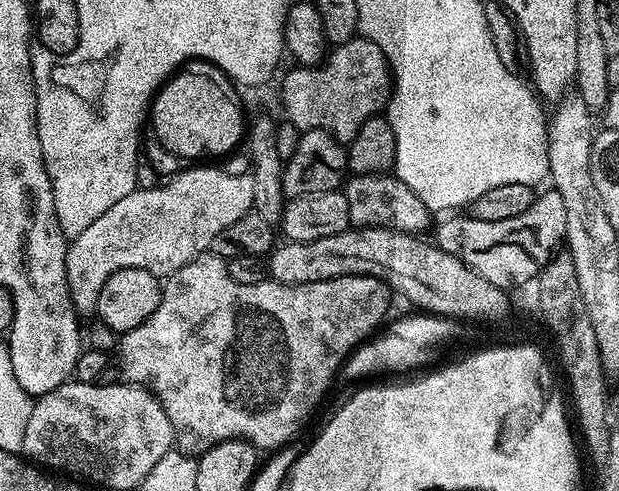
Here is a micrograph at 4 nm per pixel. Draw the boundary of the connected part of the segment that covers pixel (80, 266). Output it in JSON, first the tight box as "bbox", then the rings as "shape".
{"bbox":[66,165,254,316],"shape":[[[194,165],[189,169],[183,169],[177,175],[167,178],[159,187],[146,187],[135,189],[132,193],[128,193],[128,197],[120,197],[120,201],[116,201],[116,205],[112,205],[112,209],[108,209],[108,213],[103,213],[100,217],[96,217],[96,221],[92,221],[92,225],[88,225],[88,229],[84,229],[84,233],[80,233],[75,239],[69,240],[66,249],[66,272],[68,273],[68,289],[70,296],[74,302],[74,308],[78,310],[79,316],[93,316],[98,310],[98,298],[100,297],[100,289],[104,289],[104,281],[108,281],[108,277],[112,277],[112,273],[116,273],[120,269],[148,269],[148,273],[159,277],[165,277],[176,273],[176,269],[180,269],[184,265],[188,265],[188,261],[192,261],[198,255],[207,254],[214,246],[214,238],[216,233],[224,233],[224,229],[228,229],[228,225],[233,225],[235,221],[240,221],[240,217],[247,215],[254,205],[254,176],[246,173],[246,175],[225,175],[222,171],[217,171],[214,165]]]}

